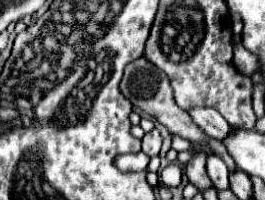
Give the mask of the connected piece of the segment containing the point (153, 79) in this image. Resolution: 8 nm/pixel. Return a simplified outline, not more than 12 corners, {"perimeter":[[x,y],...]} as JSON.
{"perimeter":[[146,58],[126,66],[120,92],[170,134],[204,142],[236,170],[220,140],[176,106],[168,76]]}

